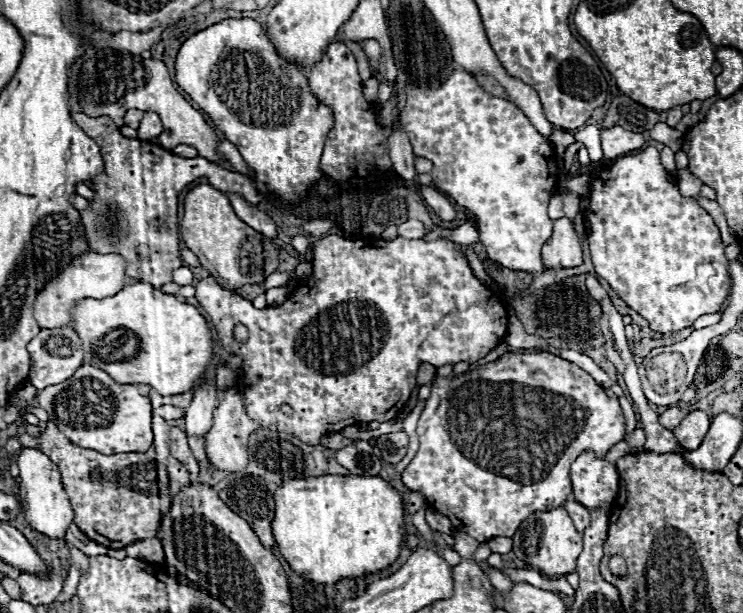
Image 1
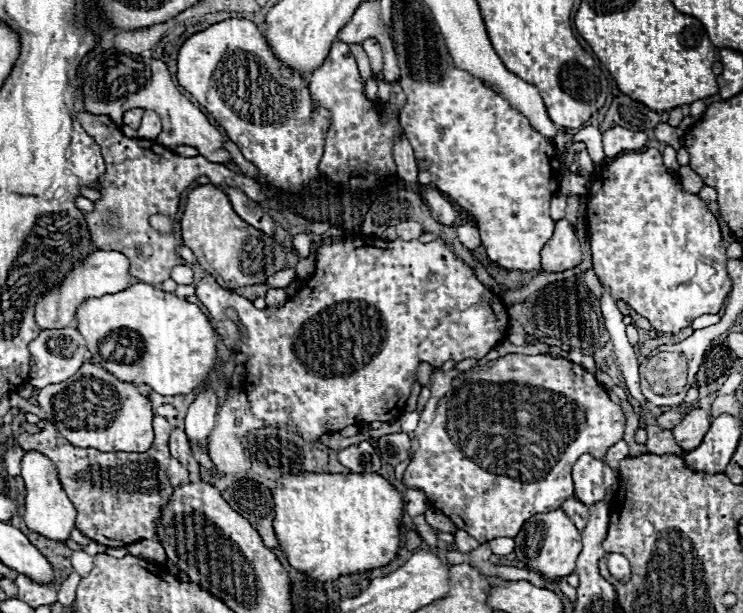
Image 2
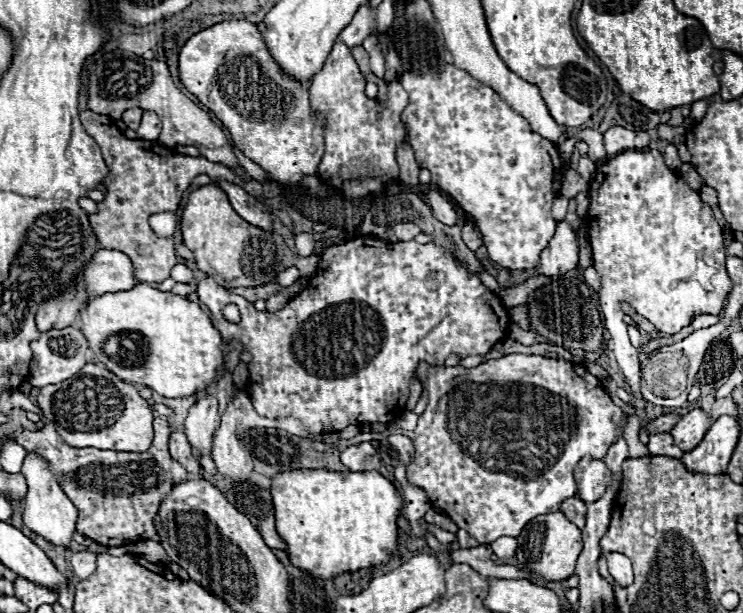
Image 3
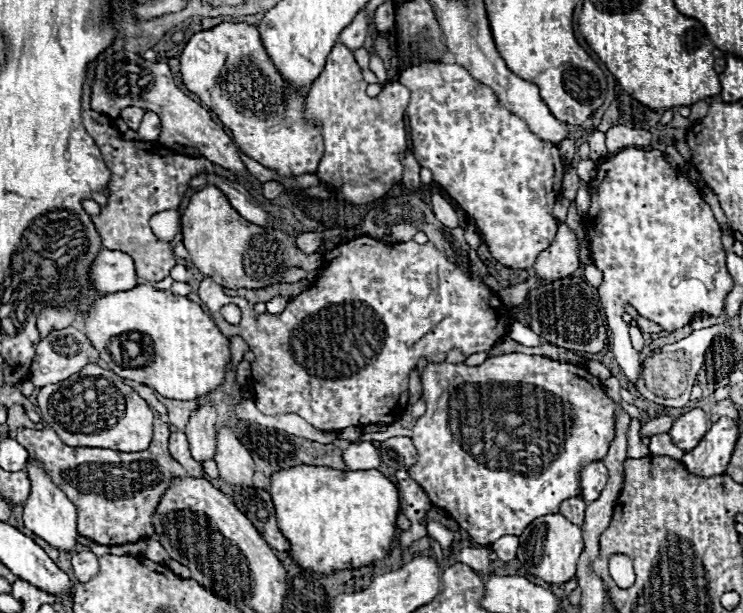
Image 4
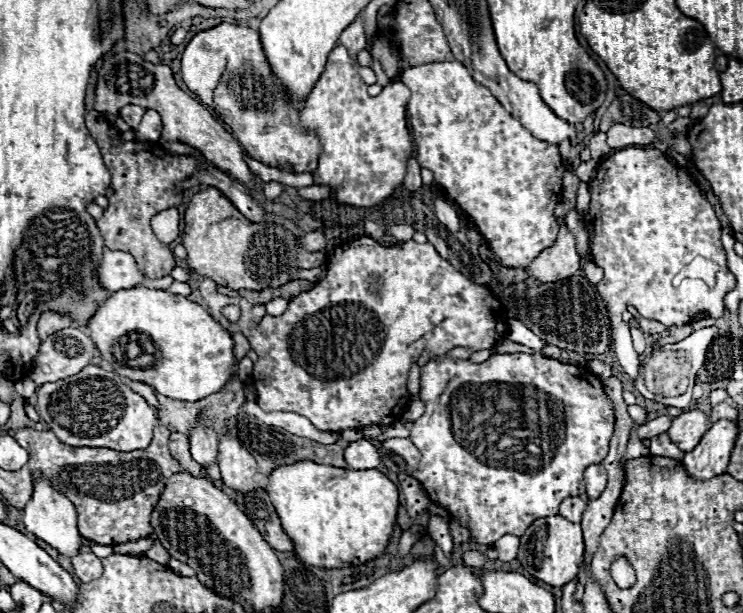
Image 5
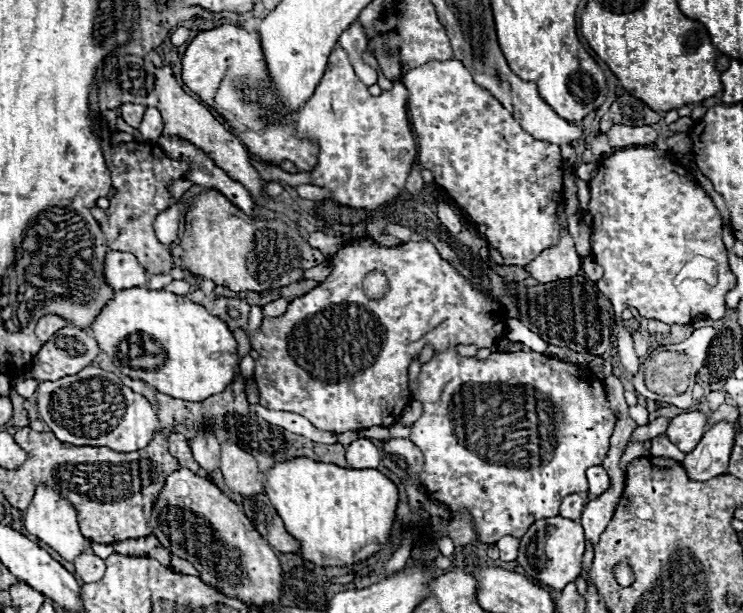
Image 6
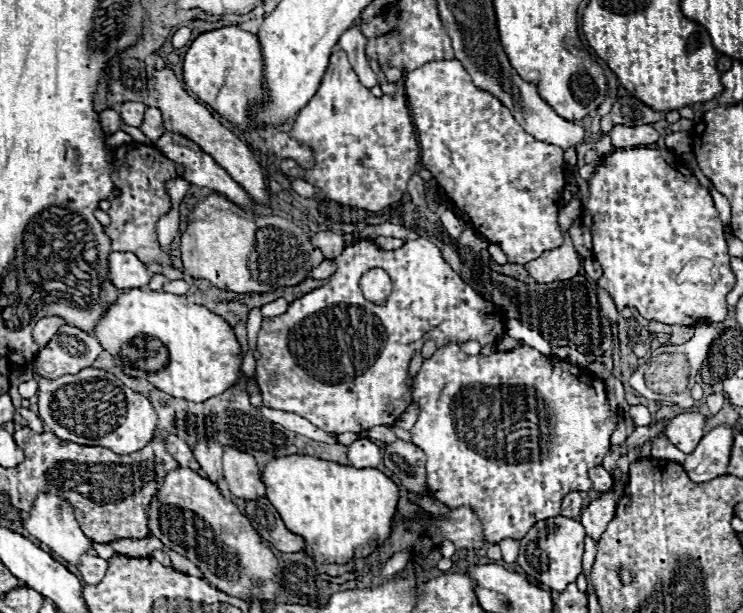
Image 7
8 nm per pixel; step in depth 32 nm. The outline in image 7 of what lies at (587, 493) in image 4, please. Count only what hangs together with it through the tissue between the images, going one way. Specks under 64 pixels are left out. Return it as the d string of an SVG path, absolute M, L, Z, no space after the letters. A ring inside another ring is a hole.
M602 466L590 470L590 478L592 478L592 490L594 490L596 494L604 494L604 492L608 492L608 490L612 488L612 484L614 484L612 474L606 472Z

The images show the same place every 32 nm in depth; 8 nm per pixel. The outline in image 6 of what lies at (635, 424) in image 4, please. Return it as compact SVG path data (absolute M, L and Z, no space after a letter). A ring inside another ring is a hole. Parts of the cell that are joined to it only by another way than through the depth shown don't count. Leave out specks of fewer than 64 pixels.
M632 442L627 445L621 460L620 460L620 468L625 472L627 465L632 460L642 457L645 454L645 449L642 443Z

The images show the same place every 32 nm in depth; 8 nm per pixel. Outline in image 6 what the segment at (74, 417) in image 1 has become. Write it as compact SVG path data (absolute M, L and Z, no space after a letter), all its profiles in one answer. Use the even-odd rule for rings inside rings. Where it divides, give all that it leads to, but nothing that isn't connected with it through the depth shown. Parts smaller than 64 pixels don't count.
M86 366L74 376L56 382L40 382L38 390L40 420L56 434L58 440L76 446L106 446L114 452L136 452L150 444L158 418L156 410L142 396L132 392L122 380L96 366Z

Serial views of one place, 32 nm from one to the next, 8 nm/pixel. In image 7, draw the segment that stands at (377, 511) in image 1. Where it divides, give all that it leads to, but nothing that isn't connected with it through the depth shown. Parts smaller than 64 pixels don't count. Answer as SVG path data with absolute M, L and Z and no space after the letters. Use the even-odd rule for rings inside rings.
M296 454L272 458L262 470L262 480L266 484L266 498L278 510L284 524L288 524L288 530L304 536L308 544L306 554L310 554L316 562L346 564L354 558L372 554L372 546L388 536L390 522L396 514L398 486L378 468L354 468L306 454Z

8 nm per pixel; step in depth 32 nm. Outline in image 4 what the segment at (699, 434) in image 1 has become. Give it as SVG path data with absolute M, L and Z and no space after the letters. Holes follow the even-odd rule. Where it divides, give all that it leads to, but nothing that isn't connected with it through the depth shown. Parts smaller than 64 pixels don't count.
M694 408L694 410L678 416L668 434L672 436L672 440L678 448L682 448L684 452L690 452L692 448L696 448L696 444L702 440L704 432L708 432L708 428L710 428L708 414L702 412L700 408Z

